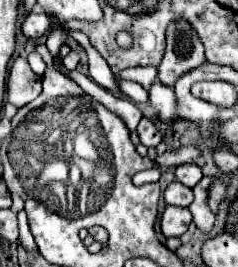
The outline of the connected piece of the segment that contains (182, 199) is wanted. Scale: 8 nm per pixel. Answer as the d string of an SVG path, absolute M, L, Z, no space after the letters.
M171 182L163 194L165 198L165 204L171 204L171 206L183 206L187 208L191 202L193 202L193 190L179 184L179 182Z

